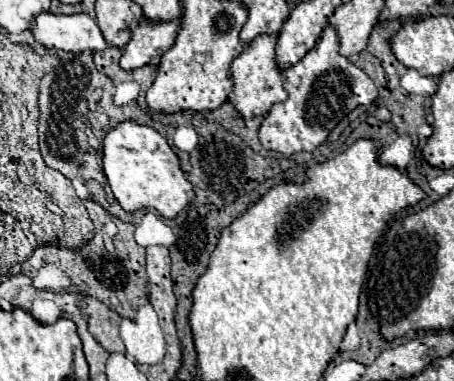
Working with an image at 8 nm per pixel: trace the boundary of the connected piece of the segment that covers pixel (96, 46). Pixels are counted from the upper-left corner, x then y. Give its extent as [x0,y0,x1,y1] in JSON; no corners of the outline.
[32,12,108,52]

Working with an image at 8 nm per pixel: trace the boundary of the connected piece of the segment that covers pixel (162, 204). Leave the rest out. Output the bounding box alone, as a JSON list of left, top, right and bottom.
[102,120,194,218]

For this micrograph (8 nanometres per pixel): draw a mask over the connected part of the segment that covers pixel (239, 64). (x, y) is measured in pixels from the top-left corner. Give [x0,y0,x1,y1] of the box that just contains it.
[230,34,288,118]

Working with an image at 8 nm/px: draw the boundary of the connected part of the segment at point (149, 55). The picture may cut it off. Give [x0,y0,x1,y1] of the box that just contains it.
[120,18,180,70]

